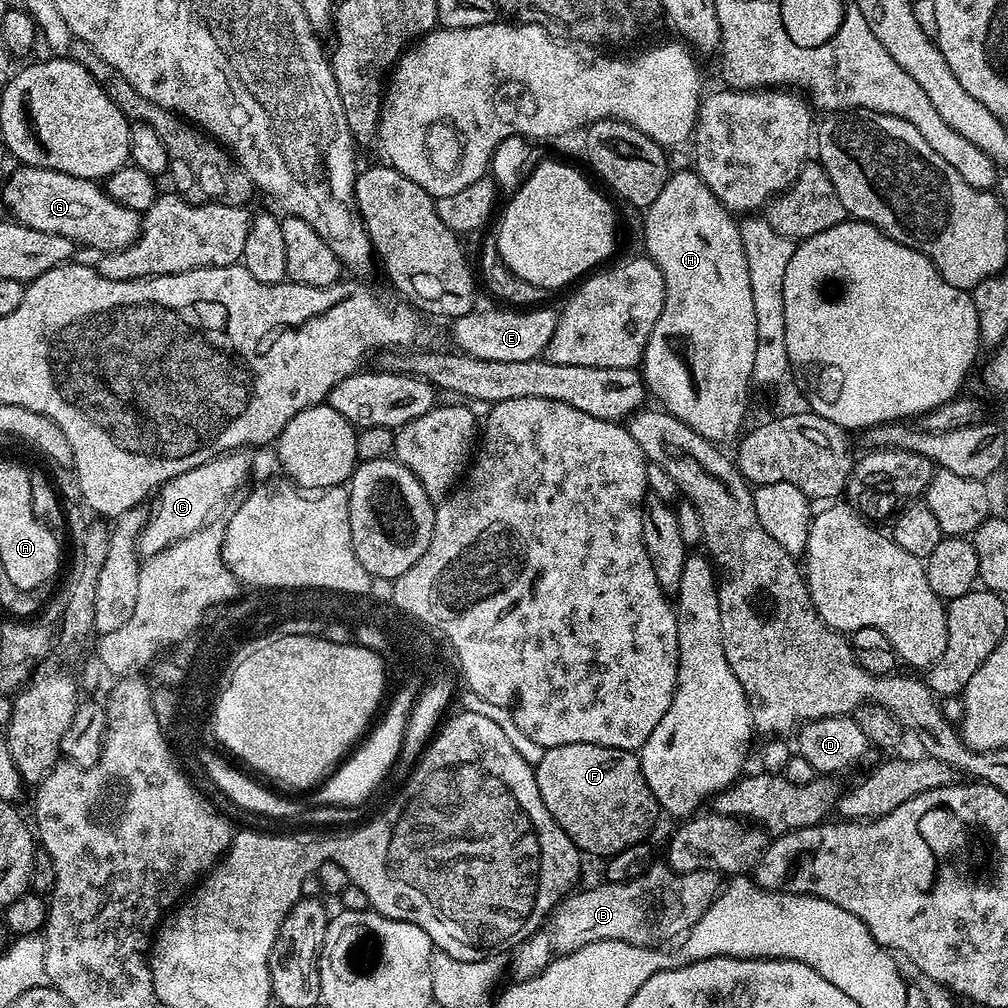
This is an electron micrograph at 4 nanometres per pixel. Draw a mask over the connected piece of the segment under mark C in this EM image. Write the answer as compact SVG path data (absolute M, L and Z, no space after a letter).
M244 450L226 452L222 456L215 456L202 466L194 466L194 470L186 470L161 484L151 501L153 504L147 513L144 529L140 532L139 555L147 558L158 554L174 542L205 527L209 523L208 515L227 496L234 495L243 486L244 479L252 468L252 460L248 455L249 453Z

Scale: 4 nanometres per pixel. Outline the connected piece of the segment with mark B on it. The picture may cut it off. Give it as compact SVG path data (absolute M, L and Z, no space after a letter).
M653 862L646 870L646 874L642 874L630 882L622 882L621 884L600 882L597 888L588 888L585 892L573 891L565 896L551 913L552 947L557 953L563 954L576 952L582 946L603 940L630 942L634 946L646 946L647 948L675 941L692 928L694 922L716 899L718 895L716 880L718 880L718 876L715 872L673 872L667 863Z

